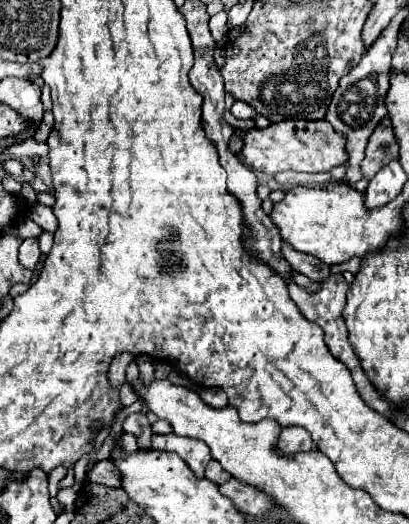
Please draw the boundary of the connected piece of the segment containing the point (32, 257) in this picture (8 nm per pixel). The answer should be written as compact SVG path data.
M29 237L29 239L23 239L21 247L19 247L19 263L27 269L33 269L37 265L41 257L41 251L39 251L39 241L35 237Z

